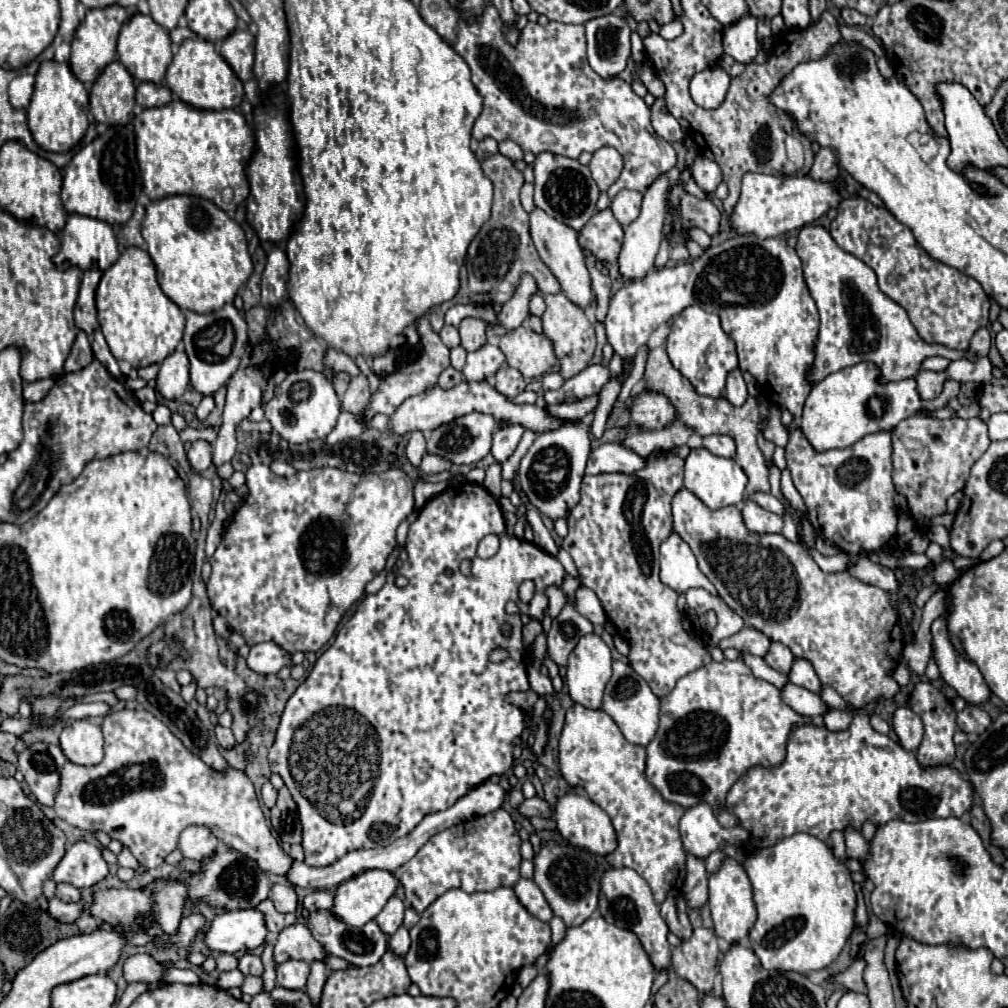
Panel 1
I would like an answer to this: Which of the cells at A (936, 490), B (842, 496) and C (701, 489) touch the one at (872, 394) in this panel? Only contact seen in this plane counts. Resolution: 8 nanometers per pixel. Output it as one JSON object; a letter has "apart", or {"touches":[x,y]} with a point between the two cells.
{"A":{"touches":[904,419]},"B":{"touches":[832,448]},"C":"apart"}

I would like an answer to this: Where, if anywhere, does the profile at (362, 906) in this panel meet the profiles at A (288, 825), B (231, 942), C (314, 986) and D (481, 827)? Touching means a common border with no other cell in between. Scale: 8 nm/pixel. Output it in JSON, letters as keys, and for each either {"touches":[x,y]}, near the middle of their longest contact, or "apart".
{"A":"apart","B":"apart","C":"apart","D":{"touches":[396,877]}}

